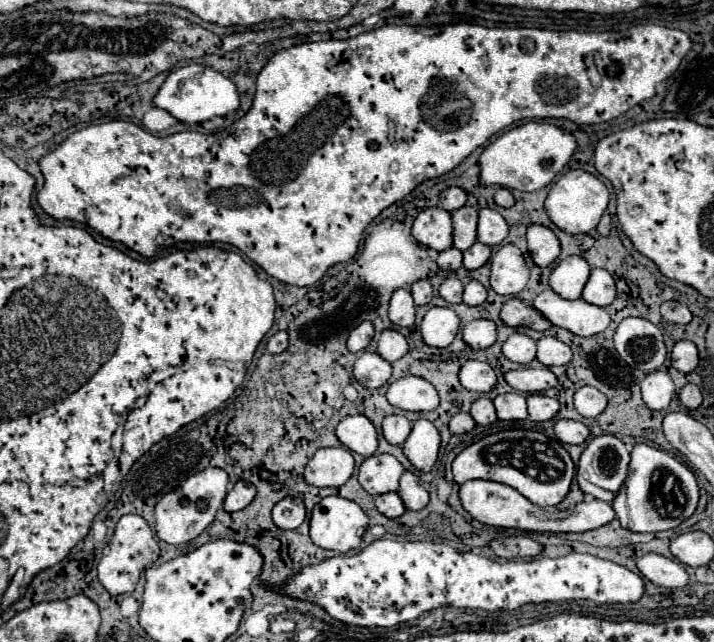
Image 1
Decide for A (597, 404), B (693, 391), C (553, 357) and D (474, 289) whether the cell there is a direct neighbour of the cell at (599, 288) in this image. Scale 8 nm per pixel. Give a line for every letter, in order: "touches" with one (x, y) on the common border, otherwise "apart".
A: apart
B: apart
C: apart
D: apart

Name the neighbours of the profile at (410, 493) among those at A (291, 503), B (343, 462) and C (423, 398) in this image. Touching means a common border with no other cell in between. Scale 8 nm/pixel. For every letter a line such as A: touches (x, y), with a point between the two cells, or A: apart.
A: apart
B: apart
C: apart

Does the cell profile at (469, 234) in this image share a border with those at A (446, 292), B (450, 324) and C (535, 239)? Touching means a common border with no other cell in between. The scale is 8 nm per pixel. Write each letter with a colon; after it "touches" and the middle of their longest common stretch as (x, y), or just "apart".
A: apart
B: apart
C: apart

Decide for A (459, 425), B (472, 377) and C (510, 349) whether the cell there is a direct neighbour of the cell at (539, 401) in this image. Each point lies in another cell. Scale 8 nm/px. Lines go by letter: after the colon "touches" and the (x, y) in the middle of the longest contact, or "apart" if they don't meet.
A: apart
B: apart
C: apart

